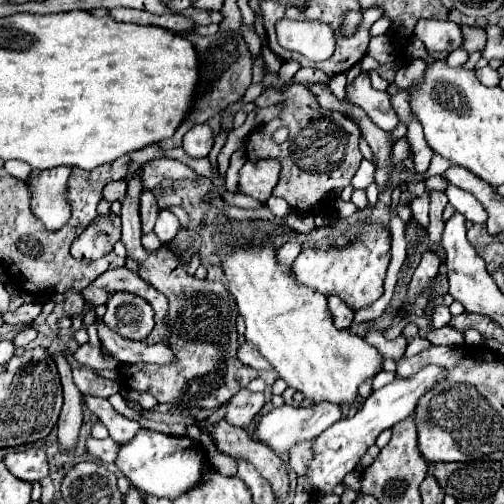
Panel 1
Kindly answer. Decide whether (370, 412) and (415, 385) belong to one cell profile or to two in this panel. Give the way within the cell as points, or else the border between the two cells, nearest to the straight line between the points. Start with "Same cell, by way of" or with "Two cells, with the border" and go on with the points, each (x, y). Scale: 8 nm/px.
Same cell, by way of (376, 410), (387, 400)

